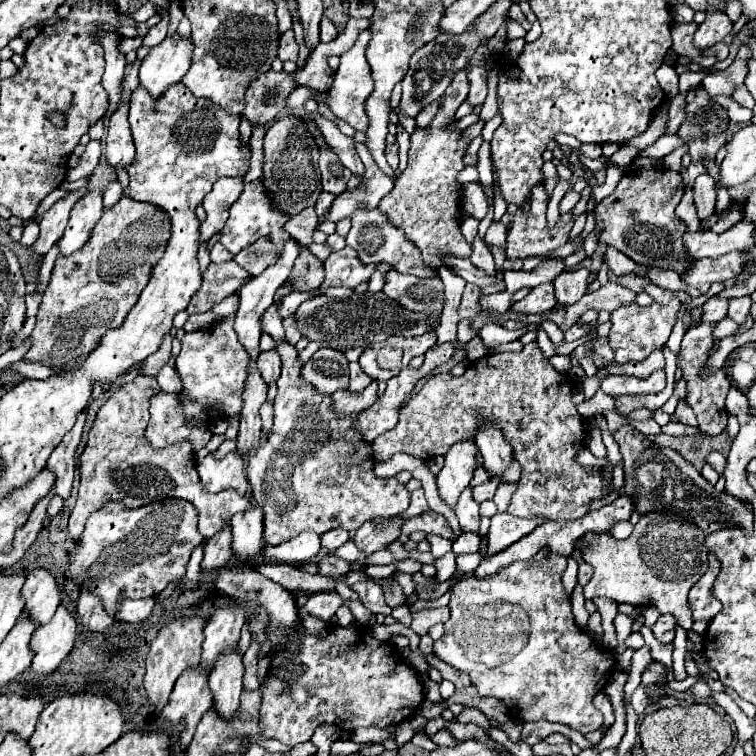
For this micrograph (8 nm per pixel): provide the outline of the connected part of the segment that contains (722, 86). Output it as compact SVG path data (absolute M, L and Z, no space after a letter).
M740 47L736 58L725 70L713 70L707 73L702 80L702 85L705 91L710 96L725 95L732 97L735 85L744 83L748 73L748 60L751 58L751 49L749 47Z

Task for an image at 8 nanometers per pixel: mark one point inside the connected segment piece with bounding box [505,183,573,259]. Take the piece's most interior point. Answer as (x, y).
(529, 235)

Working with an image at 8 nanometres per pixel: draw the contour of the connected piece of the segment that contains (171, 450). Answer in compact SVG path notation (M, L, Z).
M135 377L133 381L121 385L97 411L97 419L89 431L87 447L81 455L81 485L69 517L69 535L73 539L81 537L85 521L93 511L115 499L123 501L129 509L165 497L177 497L195 503L195 509L199 511L199 531L205 539L219 533L233 513L249 509L247 497L239 495L235 489L227 489L221 493L205 491L197 473L191 441L177 441L163 449L155 449L149 445L149 441L145 439L149 401L157 393L161 393L161 389L155 377Z

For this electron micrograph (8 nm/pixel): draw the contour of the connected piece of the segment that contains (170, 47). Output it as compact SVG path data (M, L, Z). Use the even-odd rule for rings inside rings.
M179 33L167 35L159 45L151 47L141 63L139 79L141 85L153 95L161 97L173 83L189 71L193 53L191 37L181 37Z

